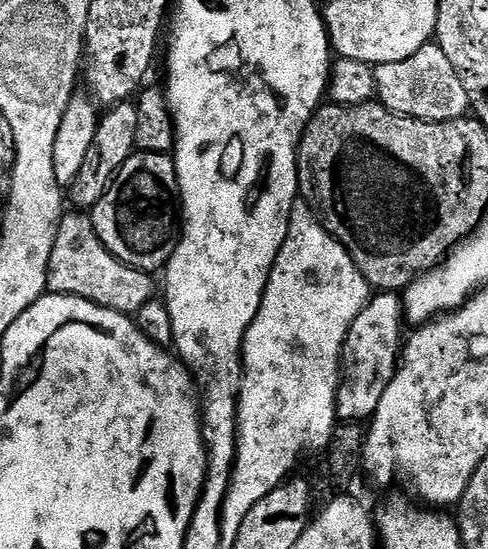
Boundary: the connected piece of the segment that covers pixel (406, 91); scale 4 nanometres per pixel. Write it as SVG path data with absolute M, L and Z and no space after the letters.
M435 42L425 44L409 58L390 64L378 64L376 68L381 72L381 83L376 86L376 99L380 100L385 96L381 103L395 114L427 122L447 122L462 119L470 111L469 98L467 90L463 88L463 82L459 80L458 74L455 74L450 59Z

